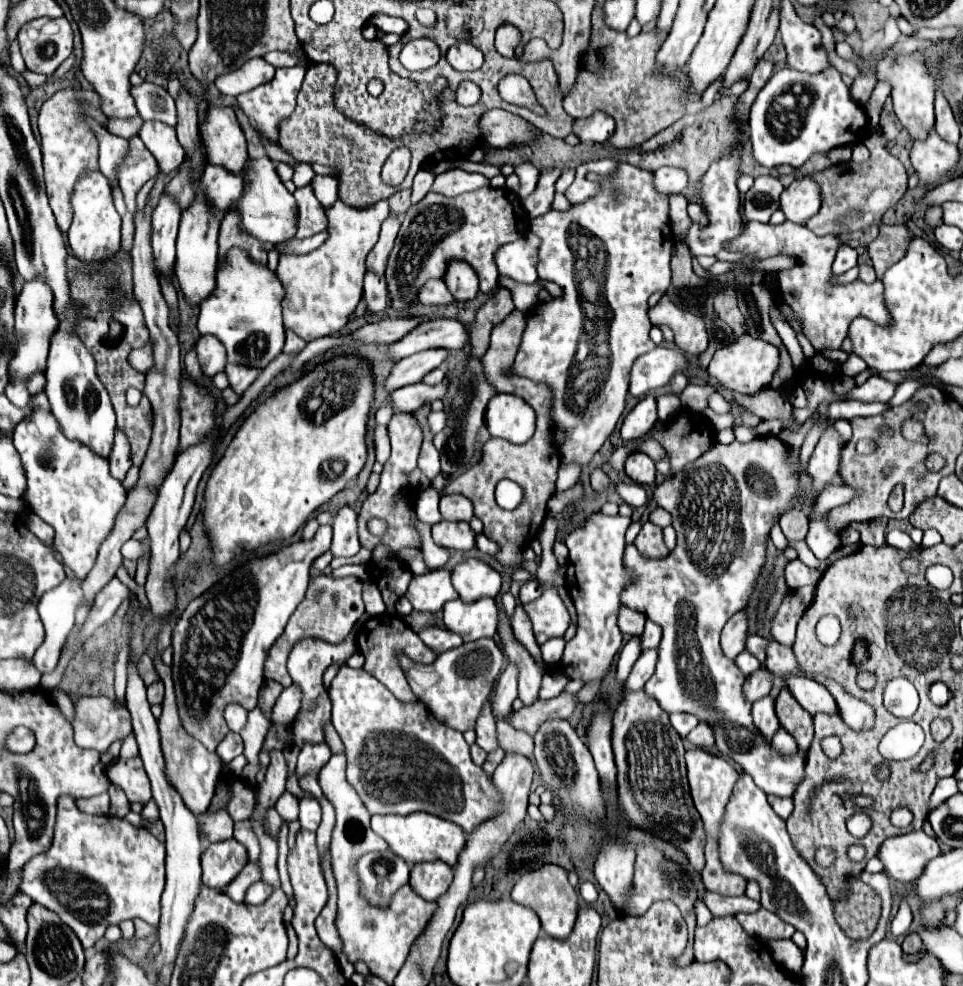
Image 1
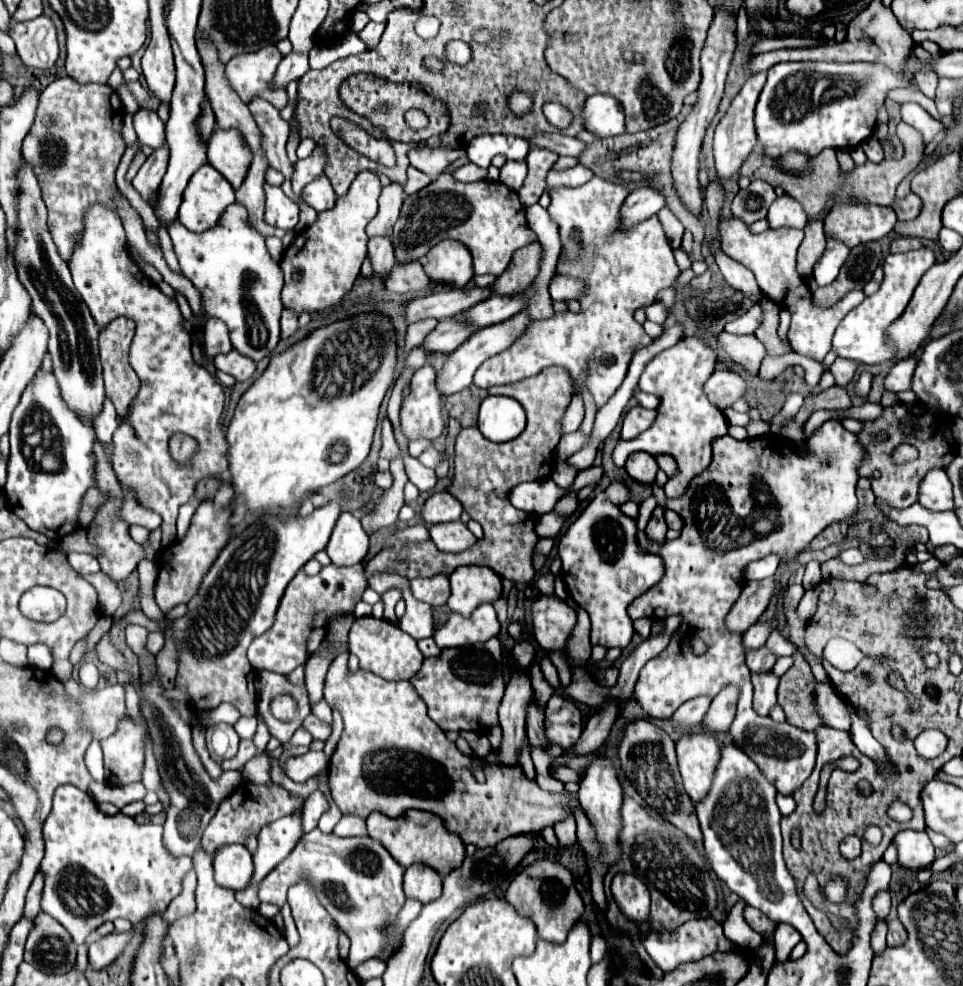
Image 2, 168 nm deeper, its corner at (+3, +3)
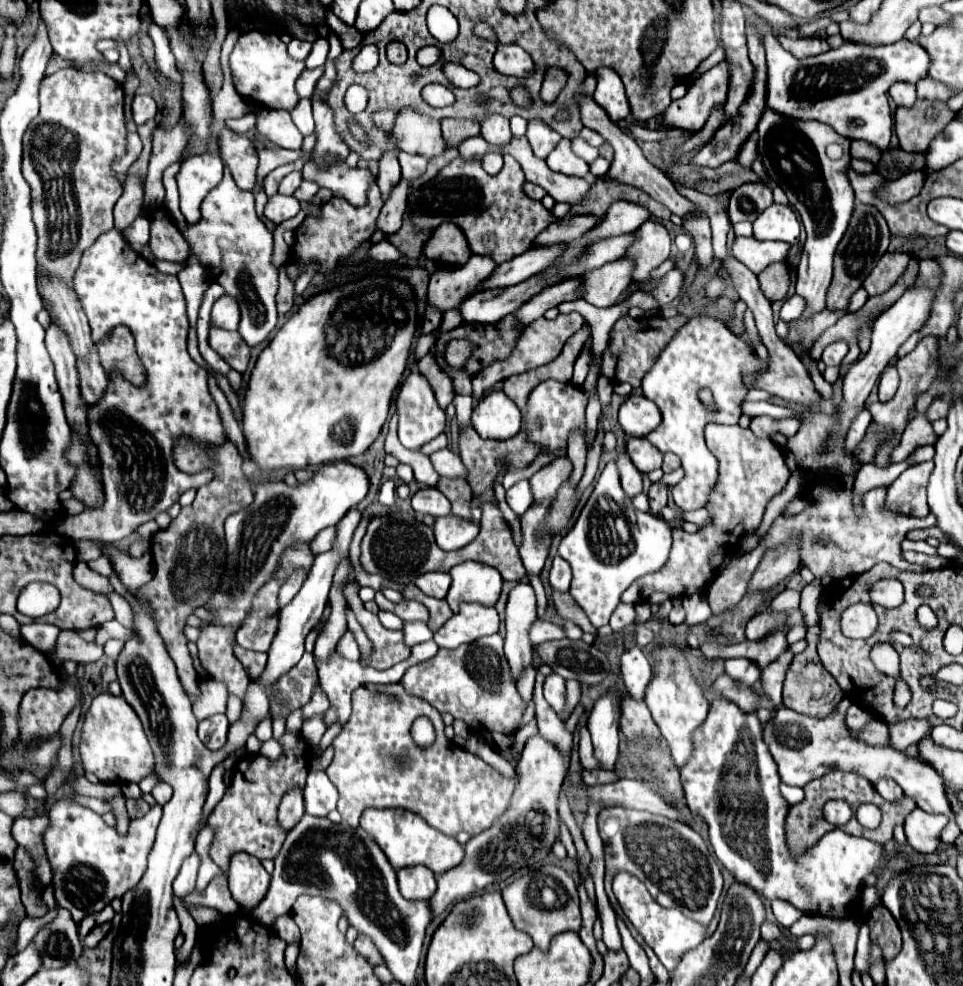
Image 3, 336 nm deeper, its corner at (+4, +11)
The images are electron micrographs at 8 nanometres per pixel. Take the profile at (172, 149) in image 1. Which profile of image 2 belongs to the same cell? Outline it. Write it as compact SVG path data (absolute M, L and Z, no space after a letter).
M140 107L140 111L134 115L134 129L138 135L138 141L142 145L148 145L152 149L160 147L166 141L164 133L164 123L156 115L156 111Z

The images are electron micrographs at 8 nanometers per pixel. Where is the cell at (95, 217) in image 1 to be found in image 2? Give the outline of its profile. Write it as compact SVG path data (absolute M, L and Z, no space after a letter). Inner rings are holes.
M92 205L84 217L84 235L82 241L76 245L74 255L70 259L70 271L76 289L80 291L84 303L88 305L98 329L102 331L110 321L118 317L134 319L136 335L130 347L130 365L142 381L142 387L134 401L130 403L128 419L120 419L118 429L112 437L114 453L112 453L112 469L118 475L118 483L124 489L134 489L138 493L138 501L146 505L146 509L154 509L162 517L162 545L168 547L176 539L176 517L178 507L186 503L202 477L208 475L222 475L228 469L228 441L226 433L220 425L220 417L224 411L224 391L218 381L200 365L194 363L190 347L192 339L190 333L184 329L184 317L178 309L174 297L164 295L156 283L152 283L142 269L132 261L132 255L126 245L126 235L122 221L116 213L102 205ZM174 433L186 433L198 439L198 455L192 461L192 467L178 465L168 453L168 439Z

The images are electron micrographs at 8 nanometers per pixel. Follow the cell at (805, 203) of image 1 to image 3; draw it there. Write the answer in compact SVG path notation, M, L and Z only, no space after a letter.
M773 203L769 205L755 221L753 221L753 235L757 239L775 239L785 243L799 241L799 221L795 211L789 205Z

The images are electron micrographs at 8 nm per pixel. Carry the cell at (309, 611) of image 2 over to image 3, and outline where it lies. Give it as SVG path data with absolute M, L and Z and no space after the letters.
M271 579L253 599L253 609L237 633L237 643L251 651L269 651L279 625L279 589L283 581Z

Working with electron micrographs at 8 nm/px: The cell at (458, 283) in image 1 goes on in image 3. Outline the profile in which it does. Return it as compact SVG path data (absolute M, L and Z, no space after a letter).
M445 223L431 233L421 251L421 257L441 261L447 265L465 265L471 257L471 249L461 229L457 225Z

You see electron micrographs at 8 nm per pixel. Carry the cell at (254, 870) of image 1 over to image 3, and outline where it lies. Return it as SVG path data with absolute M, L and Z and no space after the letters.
M289 791L281 805L279 805L279 825L285 833L289 833L303 817L303 793L301 791Z

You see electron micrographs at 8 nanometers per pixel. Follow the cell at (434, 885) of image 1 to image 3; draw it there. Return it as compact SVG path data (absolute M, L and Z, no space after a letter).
M423 865L399 869L397 881L399 881L401 895L405 899L425 899L427 901L429 897L433 897L435 889L437 889L433 871L423 867Z

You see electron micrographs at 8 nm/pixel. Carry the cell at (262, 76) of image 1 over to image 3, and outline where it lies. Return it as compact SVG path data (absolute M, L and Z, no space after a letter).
M245 33L245 37L239 37L235 49L229 55L229 67L233 85L241 97L251 97L267 109L291 111L297 105L295 79L301 75L305 65L287 57L287 45L275 33Z

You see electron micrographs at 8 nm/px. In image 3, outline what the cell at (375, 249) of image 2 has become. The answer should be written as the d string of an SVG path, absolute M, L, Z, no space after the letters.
M401 181L389 199L385 201L379 219L377 219L377 231L381 231L385 237L391 237L399 231L403 223L403 213L405 213L405 197L407 197L407 185Z

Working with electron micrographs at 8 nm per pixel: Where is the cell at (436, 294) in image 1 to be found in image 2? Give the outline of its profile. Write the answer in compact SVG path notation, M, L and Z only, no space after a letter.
M410 261L410 265L394 265L394 269L384 277L384 287L394 293L410 293L422 291L430 283L430 277L424 273L418 261Z

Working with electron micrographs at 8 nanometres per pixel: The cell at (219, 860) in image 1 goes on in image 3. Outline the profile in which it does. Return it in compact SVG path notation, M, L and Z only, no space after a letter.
M233 853L229 861L229 889L237 903L245 909L257 907L257 901L265 897L271 875L265 871L261 861L249 853Z

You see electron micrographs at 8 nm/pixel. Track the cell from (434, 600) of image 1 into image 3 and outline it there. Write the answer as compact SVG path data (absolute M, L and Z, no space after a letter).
M425 573L415 579L415 585L421 591L425 591L425 595L445 599L449 585L451 585L451 577L449 577L449 573Z

